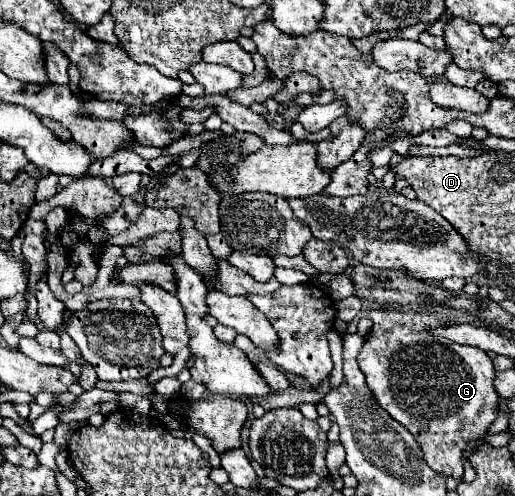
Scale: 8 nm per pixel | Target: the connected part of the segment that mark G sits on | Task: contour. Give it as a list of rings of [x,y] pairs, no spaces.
[[[373,310],[369,314],[373,320],[373,328],[367,334],[365,346],[361,348],[357,362],[361,372],[367,378],[369,388],[373,390],[377,402],[399,422],[403,424],[419,442],[425,462],[439,474],[451,476],[455,480],[463,478],[463,450],[469,442],[477,442],[487,434],[487,428],[497,418],[497,402],[499,396],[493,388],[493,362],[491,358],[479,350],[449,340],[438,341],[427,332],[431,326],[447,326],[451,324],[449,316],[427,316],[419,312],[387,312]]]

